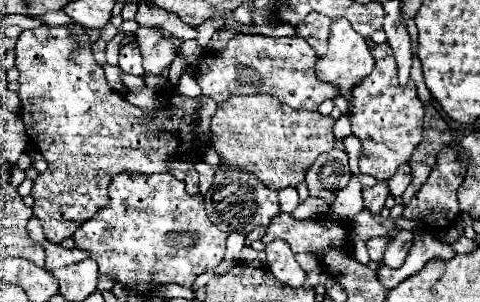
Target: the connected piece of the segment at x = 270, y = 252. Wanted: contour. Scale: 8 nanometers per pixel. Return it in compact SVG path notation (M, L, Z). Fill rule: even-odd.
M274 240L272 244L266 246L266 256L268 256L268 270L282 282L290 286L298 286L304 282L306 272L300 268L300 264L294 258L294 252L284 240Z

